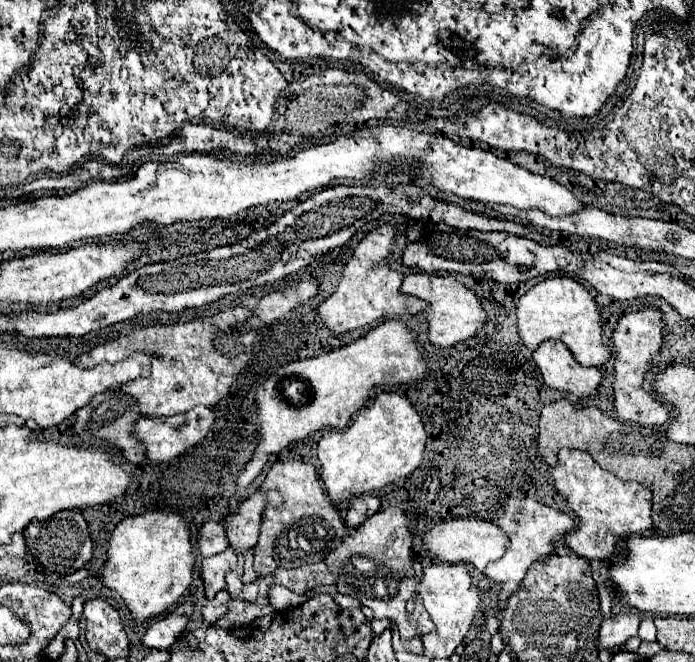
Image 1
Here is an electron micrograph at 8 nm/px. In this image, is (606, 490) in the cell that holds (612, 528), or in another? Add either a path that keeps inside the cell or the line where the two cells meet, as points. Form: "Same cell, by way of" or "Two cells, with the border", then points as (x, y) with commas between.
Same cell, by way of (612, 509)

